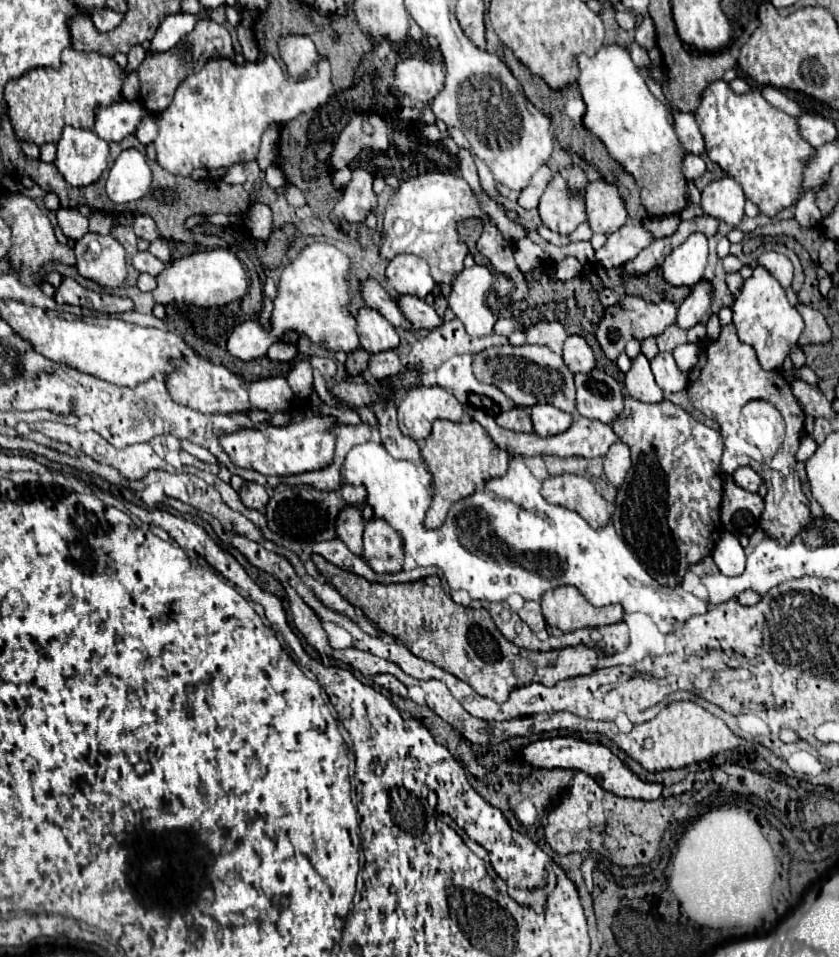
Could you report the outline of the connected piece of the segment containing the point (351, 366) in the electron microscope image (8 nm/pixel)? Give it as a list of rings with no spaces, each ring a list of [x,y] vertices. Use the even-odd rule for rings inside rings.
[[[357,349],[357,351],[349,353],[347,363],[345,363],[347,377],[357,377],[357,375],[361,375],[361,373],[367,369],[367,361],[369,361],[369,355],[367,355],[367,351],[363,351],[363,349]]]

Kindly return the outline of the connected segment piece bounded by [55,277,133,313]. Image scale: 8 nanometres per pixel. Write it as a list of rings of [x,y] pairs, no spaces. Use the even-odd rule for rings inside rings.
[[[63,277],[61,285],[55,289],[55,301],[59,305],[69,303],[69,305],[79,305],[85,309],[101,311],[101,313],[125,313],[133,309],[131,299],[121,299],[121,297],[89,291],[69,277]]]

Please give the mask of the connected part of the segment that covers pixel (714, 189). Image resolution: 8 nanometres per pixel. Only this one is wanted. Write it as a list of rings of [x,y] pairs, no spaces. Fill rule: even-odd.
[[[723,177],[709,183],[701,193],[701,209],[725,221],[731,227],[737,227],[745,217],[745,193],[741,185],[733,177]]]

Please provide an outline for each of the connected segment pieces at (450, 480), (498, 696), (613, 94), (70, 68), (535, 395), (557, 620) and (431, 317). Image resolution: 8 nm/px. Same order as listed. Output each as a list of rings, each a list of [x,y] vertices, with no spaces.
[[[437,419],[425,445],[421,447],[421,457],[433,477],[433,501],[425,515],[425,529],[439,529],[447,517],[447,511],[453,503],[463,497],[473,495],[485,481],[501,477],[507,471],[509,455],[495,447],[485,429],[475,421],[445,421]]]
[[[313,555],[311,559],[319,573],[343,595],[343,599],[361,609],[365,617],[381,631],[399,639],[415,657],[435,663],[437,667],[471,685],[479,695],[497,703],[505,703],[511,691],[529,683],[543,683],[545,687],[553,687],[563,679],[587,675],[597,665],[599,651],[591,651],[583,645],[535,653],[509,643],[485,609],[471,609],[453,603],[453,599],[443,591],[437,575],[413,583],[383,585],[369,583],[359,575],[351,575],[349,571],[327,563],[321,555]]]
[[[611,43],[601,47],[593,57],[585,53],[579,55],[579,69],[581,75],[577,83],[587,105],[583,125],[597,135],[611,157],[635,177],[649,213],[665,213],[665,209],[681,211],[687,205],[687,181],[681,173],[685,151],[665,117],[665,105],[649,91],[631,61],[631,53],[623,45]]]
[[[65,49],[59,69],[37,67],[7,83],[7,115],[19,141],[31,141],[39,147],[45,143],[57,143],[61,129],[67,123],[77,129],[91,129],[95,107],[107,107],[121,99],[121,83],[123,71],[113,59]]]
[[[503,345],[491,347],[475,355],[475,375],[485,383],[495,383],[517,407],[533,407],[539,403],[551,403],[553,407],[575,413],[575,379],[561,355],[555,355],[547,347],[535,345]]]
[[[565,585],[551,589],[543,595],[543,617],[547,625],[561,629],[563,633],[583,627],[605,627],[623,621],[621,605],[593,607],[577,587]]]
[[[403,295],[397,299],[397,303],[399,303],[399,307],[403,307],[403,313],[407,315],[407,319],[411,319],[415,329],[433,331],[433,329],[439,329],[443,325],[443,319],[435,313],[435,309],[419,297]]]

